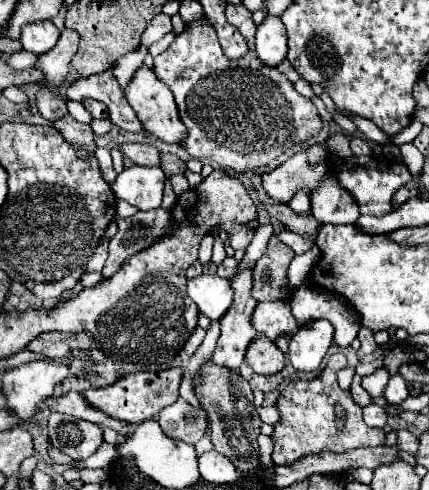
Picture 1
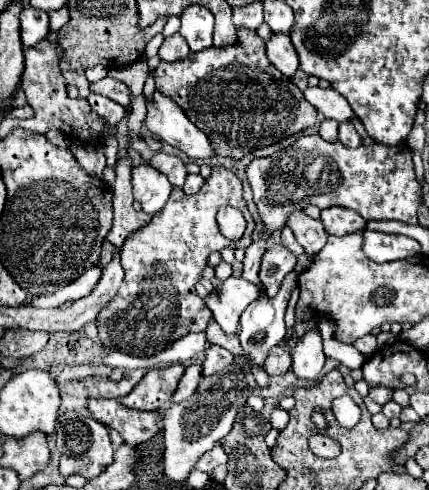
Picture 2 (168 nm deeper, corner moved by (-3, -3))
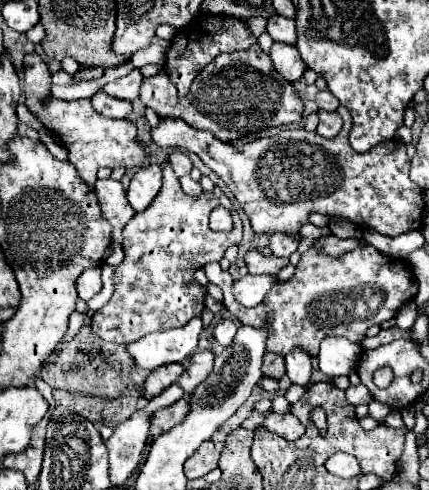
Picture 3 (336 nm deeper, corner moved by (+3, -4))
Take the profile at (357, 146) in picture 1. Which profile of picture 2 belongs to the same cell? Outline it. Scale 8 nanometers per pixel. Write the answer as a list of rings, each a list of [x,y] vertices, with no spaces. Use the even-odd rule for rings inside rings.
[[[344,122],[344,124],[340,124],[338,132],[340,132],[340,142],[342,142],[344,146],[348,146],[348,148],[356,148],[356,146],[362,144],[362,138],[360,138],[360,134],[356,132],[356,128],[352,126],[352,122]]]

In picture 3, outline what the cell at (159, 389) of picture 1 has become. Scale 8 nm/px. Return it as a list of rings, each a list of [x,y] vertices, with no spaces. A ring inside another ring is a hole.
[[[170,363],[166,367],[154,369],[144,383],[144,399],[152,399],[154,395],[162,393],[166,387],[170,387],[180,377],[182,371],[184,367],[180,363]]]

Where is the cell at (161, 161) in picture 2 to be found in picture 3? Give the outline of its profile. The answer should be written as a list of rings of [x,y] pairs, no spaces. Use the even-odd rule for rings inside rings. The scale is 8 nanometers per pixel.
[[[174,151],[174,153],[168,157],[168,161],[172,163],[174,173],[176,173],[178,177],[190,175],[190,171],[192,171],[192,159],[190,159],[186,153],[182,153],[182,151]]]

